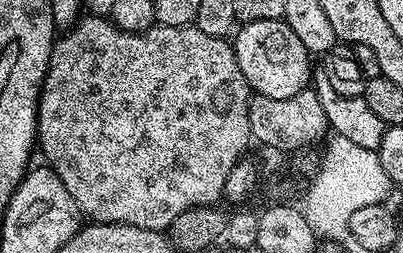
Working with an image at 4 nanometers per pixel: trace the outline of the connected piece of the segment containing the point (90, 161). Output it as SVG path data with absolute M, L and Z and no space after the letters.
M82 16L72 29L64 30L54 40L49 56L49 66L41 84L37 100L36 148L46 157L48 164L59 175L63 187L71 191L71 199L80 207L90 222L103 225L130 225L158 231L168 230L169 224L183 211L191 207L217 205L222 200L227 174L237 161L246 156L245 148L251 145L249 135L249 99L251 90L243 71L239 71L237 56L232 44L224 37L203 35L196 24L167 26L156 24L146 33L128 33L114 25L112 20L101 17Z

